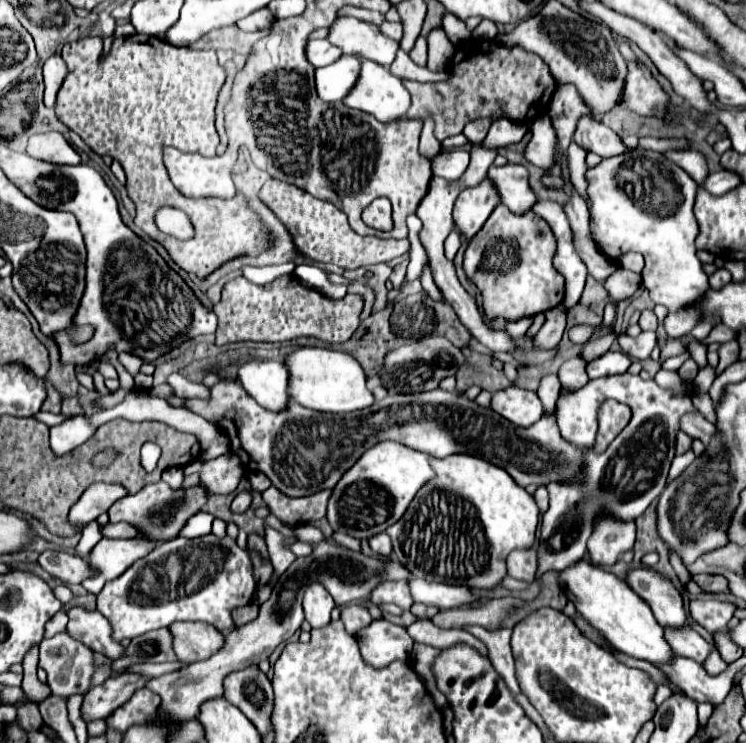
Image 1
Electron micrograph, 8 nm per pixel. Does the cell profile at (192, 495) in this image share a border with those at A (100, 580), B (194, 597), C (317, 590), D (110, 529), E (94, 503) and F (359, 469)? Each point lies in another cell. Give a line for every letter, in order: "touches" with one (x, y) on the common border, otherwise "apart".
A: touches (146, 540)
B: touches (168, 540)
C: apart
D: touches (126, 522)
E: touches (115, 502)
F: apart

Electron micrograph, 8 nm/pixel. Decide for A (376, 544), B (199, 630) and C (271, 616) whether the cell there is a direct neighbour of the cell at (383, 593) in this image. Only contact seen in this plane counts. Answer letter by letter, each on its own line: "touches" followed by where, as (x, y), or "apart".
A: apart
B: apart
C: touches (387, 581)

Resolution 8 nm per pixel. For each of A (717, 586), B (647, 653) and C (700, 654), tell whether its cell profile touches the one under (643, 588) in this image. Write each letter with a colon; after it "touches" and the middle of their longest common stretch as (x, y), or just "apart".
A: apart
B: touches (647, 604)
C: touches (677, 629)

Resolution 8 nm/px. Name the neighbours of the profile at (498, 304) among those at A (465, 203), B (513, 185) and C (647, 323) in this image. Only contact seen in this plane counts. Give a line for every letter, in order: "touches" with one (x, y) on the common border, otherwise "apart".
A: touches (486, 221)
B: touches (514, 212)
C: apart

